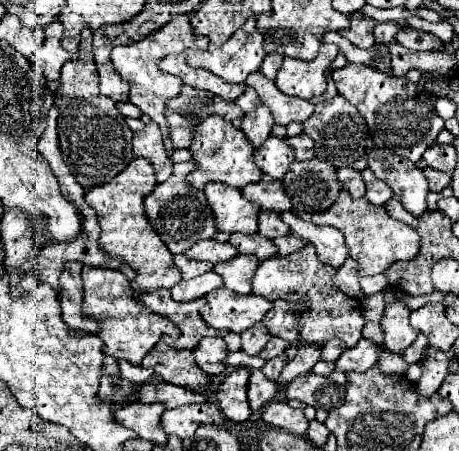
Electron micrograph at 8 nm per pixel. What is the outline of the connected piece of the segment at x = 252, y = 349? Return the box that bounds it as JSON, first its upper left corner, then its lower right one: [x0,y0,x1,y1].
[241,323,271,355]

